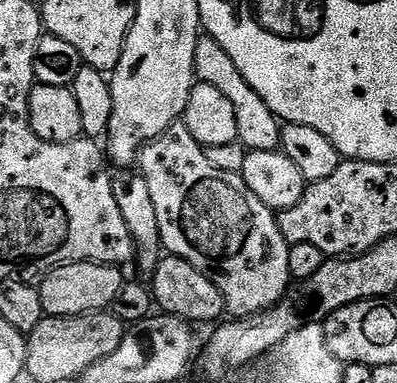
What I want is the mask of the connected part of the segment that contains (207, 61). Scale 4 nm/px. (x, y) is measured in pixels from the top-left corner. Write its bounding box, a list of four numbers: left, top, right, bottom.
[195,35,282,152]

